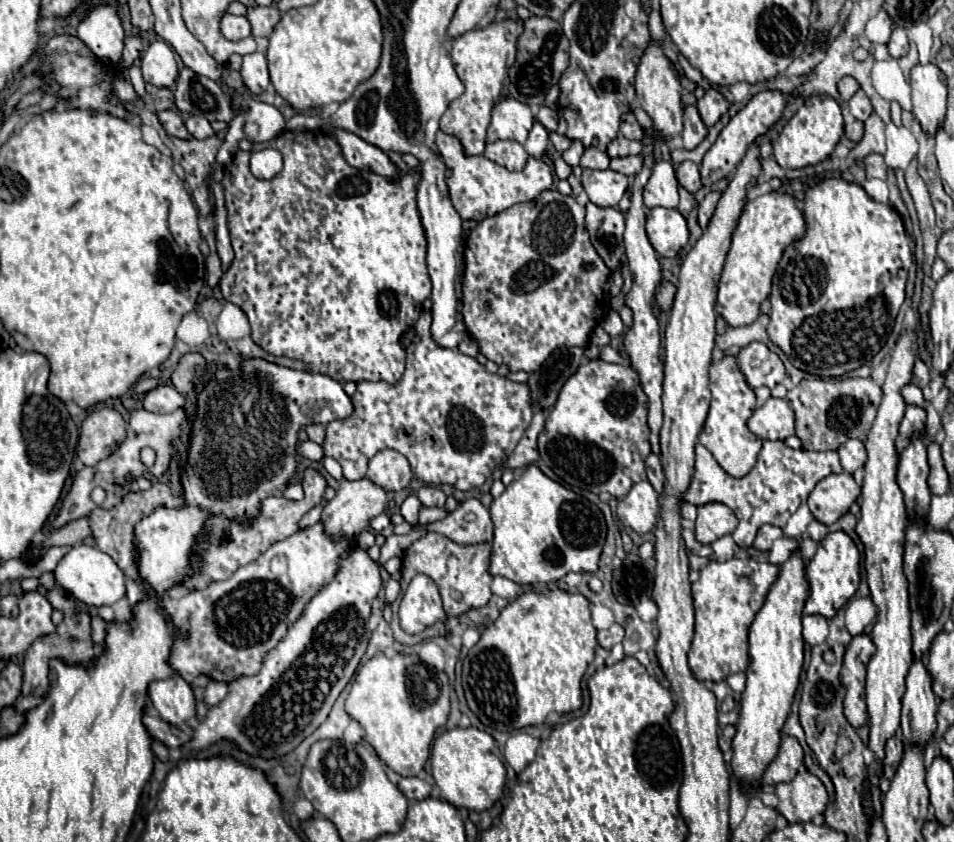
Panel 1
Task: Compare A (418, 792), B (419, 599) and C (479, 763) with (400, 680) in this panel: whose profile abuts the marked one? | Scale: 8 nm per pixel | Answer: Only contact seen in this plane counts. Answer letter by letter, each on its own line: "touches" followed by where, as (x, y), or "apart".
A: touches (411, 776)
B: apart
C: touches (430, 748)

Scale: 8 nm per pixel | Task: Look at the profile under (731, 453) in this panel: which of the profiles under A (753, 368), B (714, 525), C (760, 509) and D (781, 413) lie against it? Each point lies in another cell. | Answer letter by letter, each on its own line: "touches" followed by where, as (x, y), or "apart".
A: touches (742, 373)
B: apart
C: touches (723, 468)
D: touches (749, 428)

